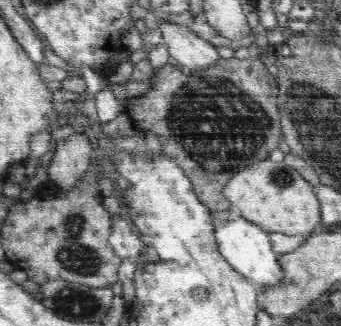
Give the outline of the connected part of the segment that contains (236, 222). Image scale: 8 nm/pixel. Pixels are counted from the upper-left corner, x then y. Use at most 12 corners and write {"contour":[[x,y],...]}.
{"contour":[[242,216],[217,222],[222,256],[262,289],[280,282],[269,233]]}

